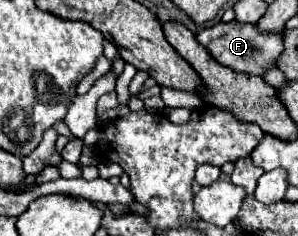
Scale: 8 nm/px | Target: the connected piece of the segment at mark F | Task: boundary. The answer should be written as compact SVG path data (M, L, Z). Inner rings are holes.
M230 21L230 23L216 23L208 29L202 29L196 39L210 51L210 55L234 69L234 71L240 71L240 73L246 73L246 75L262 75L264 69L268 67L274 67L274 59L280 55L280 35L278 33L260 33L256 29L256 25L240 25L236 21Z

